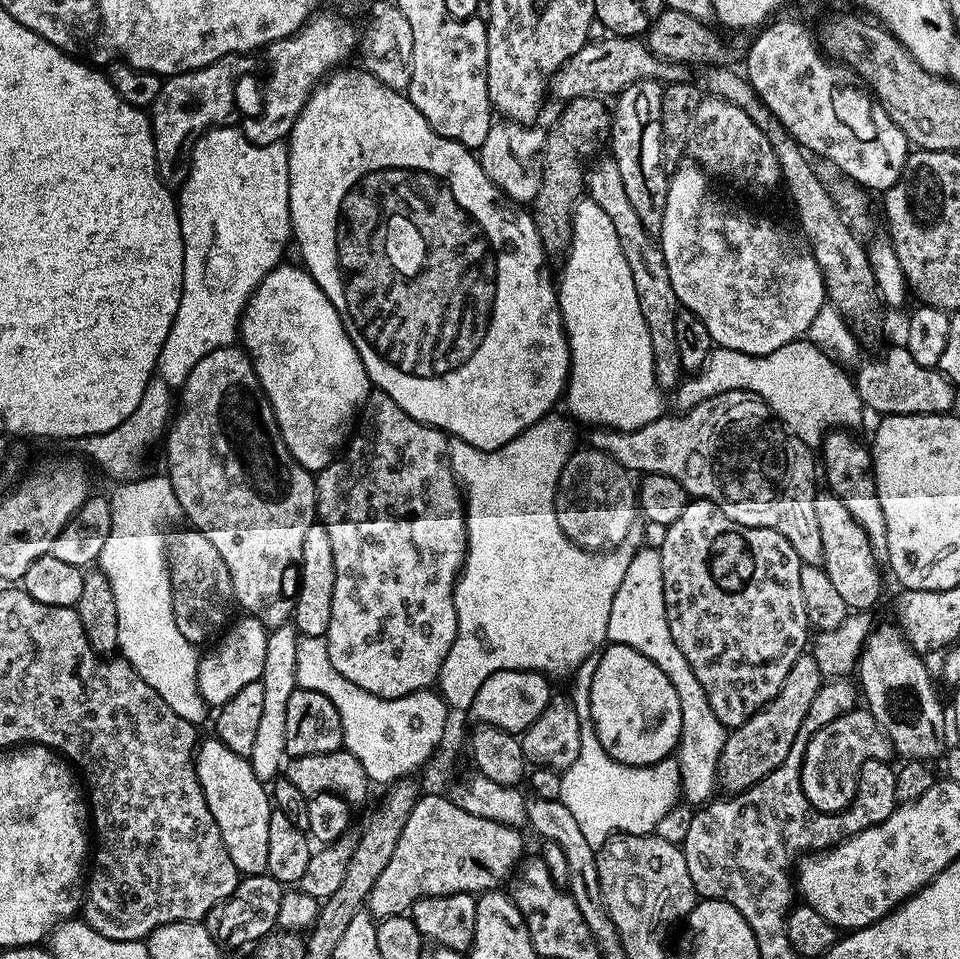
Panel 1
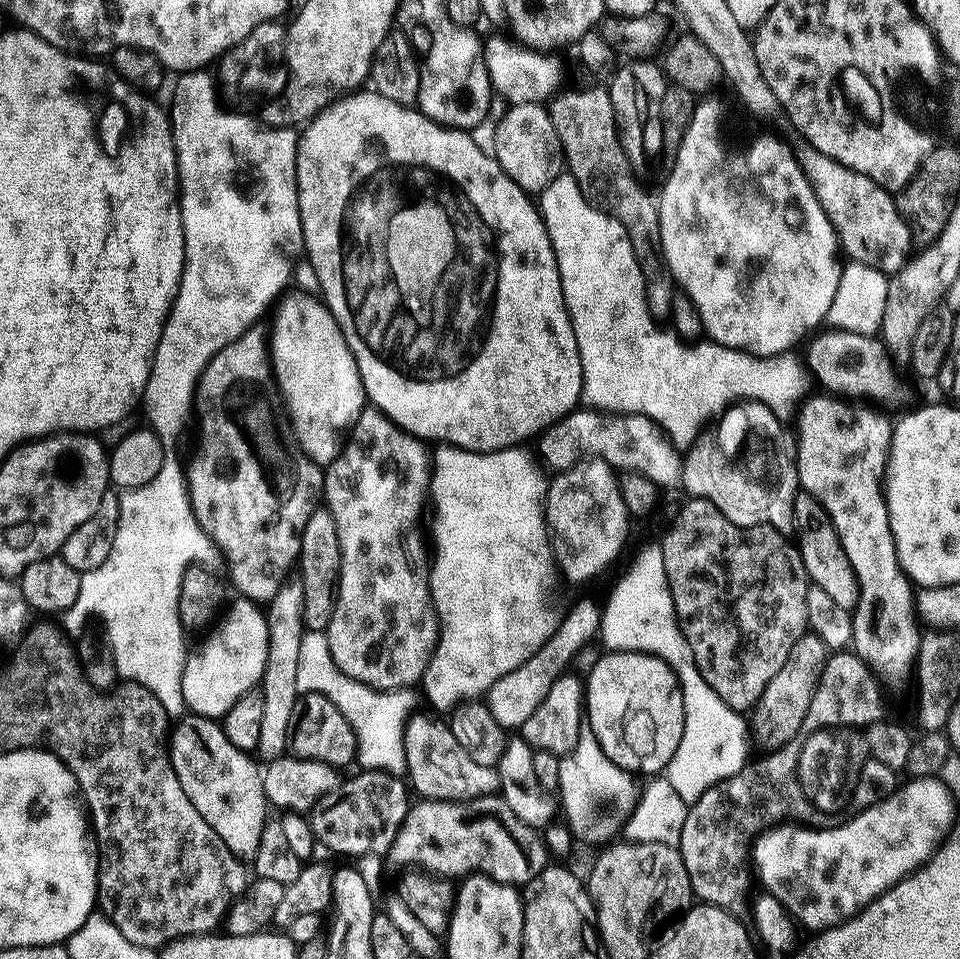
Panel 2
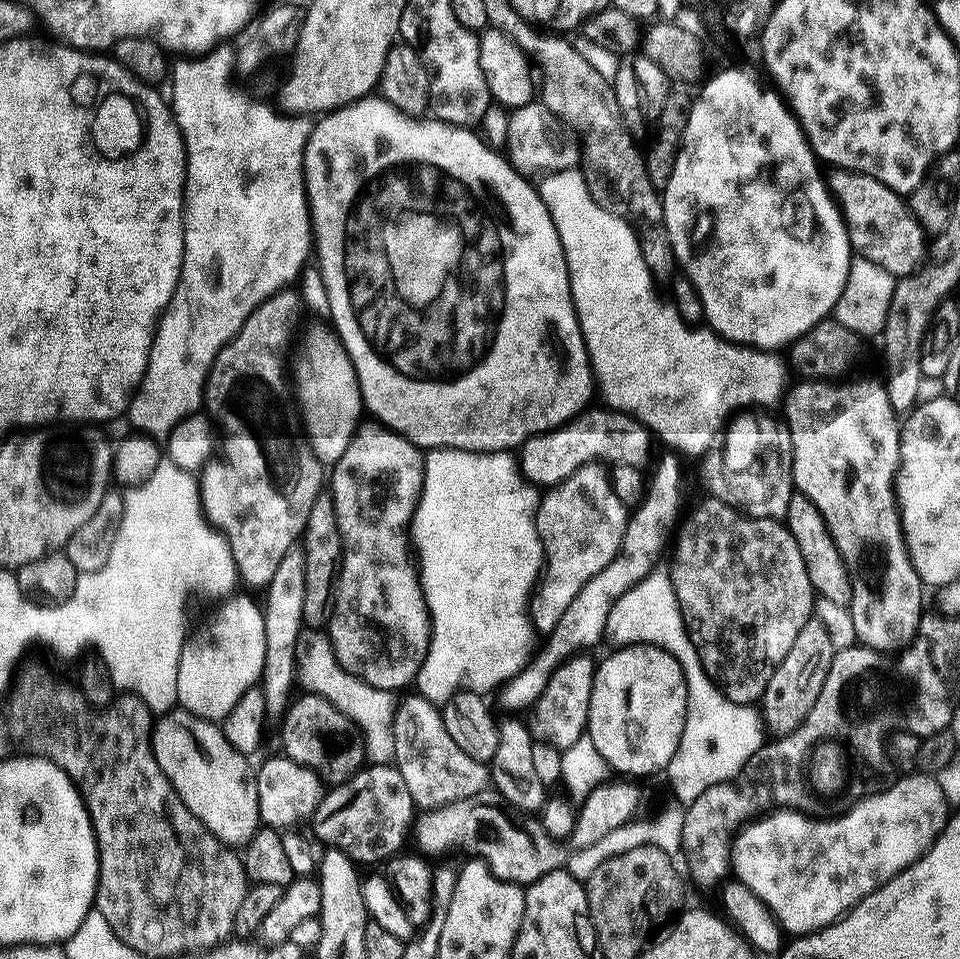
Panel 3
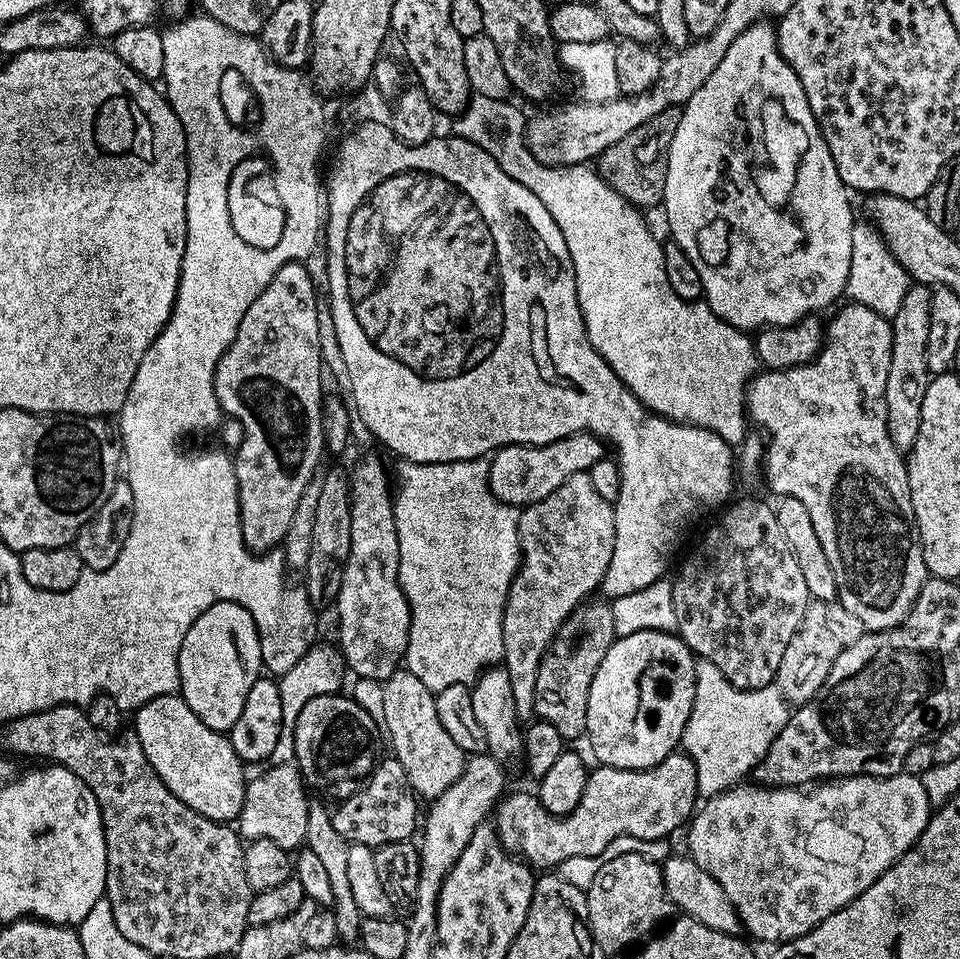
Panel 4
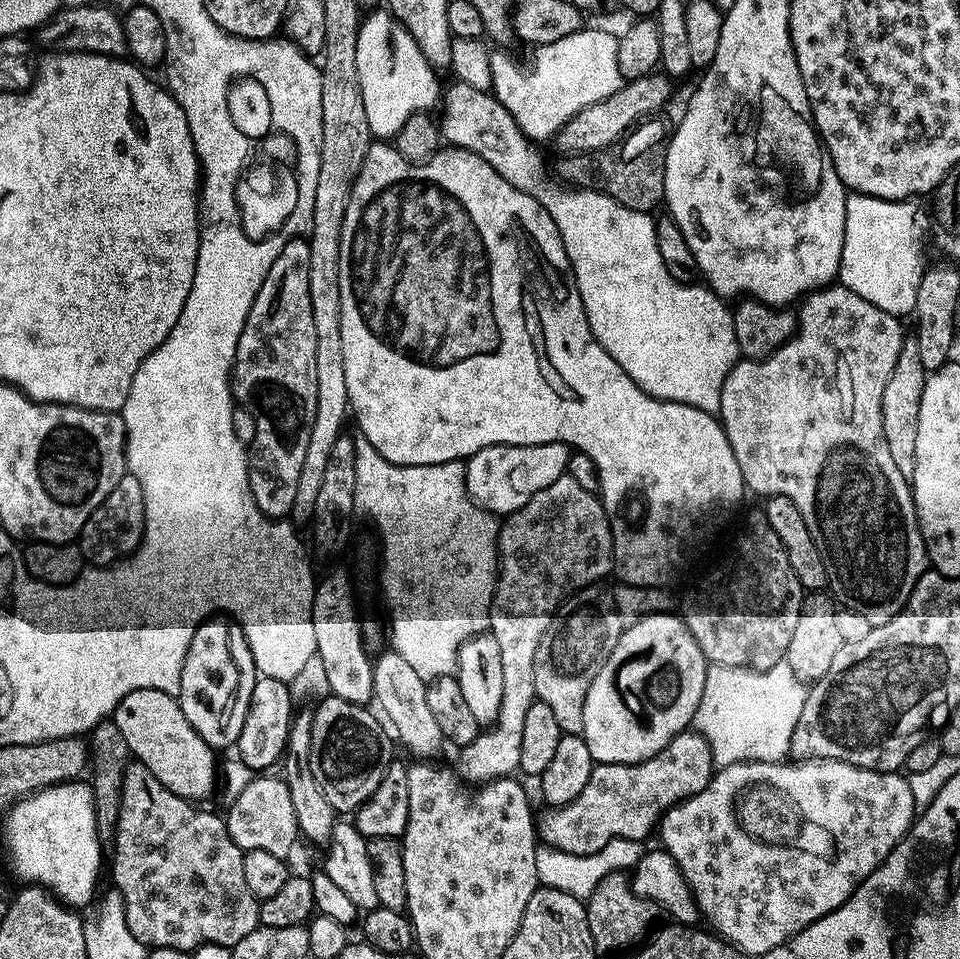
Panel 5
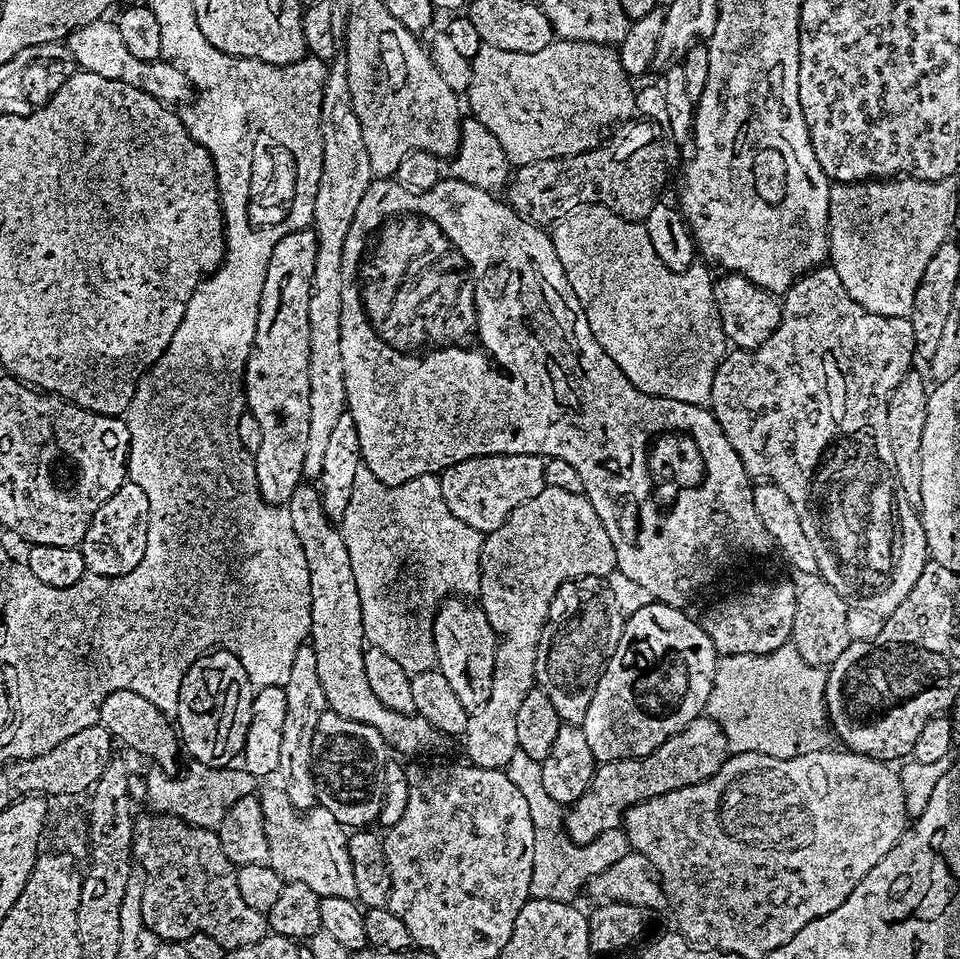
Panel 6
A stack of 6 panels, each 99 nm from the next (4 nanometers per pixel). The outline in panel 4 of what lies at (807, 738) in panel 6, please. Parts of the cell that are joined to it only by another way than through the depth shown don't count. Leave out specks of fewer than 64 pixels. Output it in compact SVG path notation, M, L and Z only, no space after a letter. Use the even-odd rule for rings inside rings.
M697 659L694 706L684 727L682 751L694 762L699 795L717 796L741 783L770 750L789 715L790 705L775 686L758 690L736 688L714 662Z

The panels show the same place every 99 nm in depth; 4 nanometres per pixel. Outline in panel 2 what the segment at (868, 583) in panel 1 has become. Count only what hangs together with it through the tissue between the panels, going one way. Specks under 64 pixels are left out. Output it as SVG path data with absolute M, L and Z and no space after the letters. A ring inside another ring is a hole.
M807 494L797 495L796 498L796 522L795 527L800 528L800 540L798 547L800 557L808 571L809 581L815 587L826 590L838 606L849 610L855 609L860 597L860 586L856 581L856 574L852 569L852 563L844 553L844 546L827 513L815 498Z

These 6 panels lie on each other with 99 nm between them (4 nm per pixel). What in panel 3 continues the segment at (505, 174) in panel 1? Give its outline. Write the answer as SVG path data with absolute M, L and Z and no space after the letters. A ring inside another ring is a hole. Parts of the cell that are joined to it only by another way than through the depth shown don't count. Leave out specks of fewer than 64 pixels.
M528 103L515 109L508 117L507 159L512 161L513 168L521 174L547 174L577 167L582 160L582 144L572 134L573 129L544 104Z

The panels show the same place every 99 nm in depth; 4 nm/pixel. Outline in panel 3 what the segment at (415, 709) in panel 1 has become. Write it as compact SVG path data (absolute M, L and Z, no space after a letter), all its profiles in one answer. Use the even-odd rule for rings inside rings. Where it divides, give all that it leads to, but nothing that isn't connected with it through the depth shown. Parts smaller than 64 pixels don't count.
M305 627L301 631L298 642L296 643L296 671L298 673L298 684L301 689L307 690L309 693L321 696L329 700L334 706L338 706L338 710L342 710L342 714L346 714L352 723L360 727L360 731L364 734L364 746L366 756L371 763L386 764L395 761L396 751L394 750L394 718L396 717L397 697L391 692L375 688L360 680L354 674L350 674L341 664L336 661L336 655L332 649L332 642L328 639L323 631Z

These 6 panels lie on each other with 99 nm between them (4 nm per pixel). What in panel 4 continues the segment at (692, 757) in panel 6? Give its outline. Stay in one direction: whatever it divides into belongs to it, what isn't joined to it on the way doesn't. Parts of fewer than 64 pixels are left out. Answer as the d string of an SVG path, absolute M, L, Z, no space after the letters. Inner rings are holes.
M677 750L670 753L661 764L655 764L649 768L606 768L596 766L589 771L588 781L586 782L586 790L582 790L582 802L578 802L578 806L574 806L574 810L570 810L570 814L565 816L555 816L550 814L542 806L539 795L528 792L512 792L501 799L498 807L494 812L494 827L500 837L500 843L503 844L507 852L515 854L523 859L524 863L536 870L556 870L562 862L566 862L566 858L586 858L587 856L603 856L606 846L610 846L610 842L614 842L614 838L619 836L629 836L630 838L642 838L643 840L662 840L671 837L671 832L676 832L685 827L688 821L692 819L698 807L698 778L694 770L694 762L690 757L685 756L683 751Z

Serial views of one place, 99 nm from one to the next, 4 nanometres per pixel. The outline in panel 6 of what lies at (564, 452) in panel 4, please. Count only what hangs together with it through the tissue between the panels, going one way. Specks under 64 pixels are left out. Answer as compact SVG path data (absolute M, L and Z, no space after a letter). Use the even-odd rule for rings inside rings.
M506 454L505 456L469 456L439 473L442 498L454 518L462 518L466 526L490 533L498 530L515 508L522 506L534 494L542 494L545 457L534 454Z

